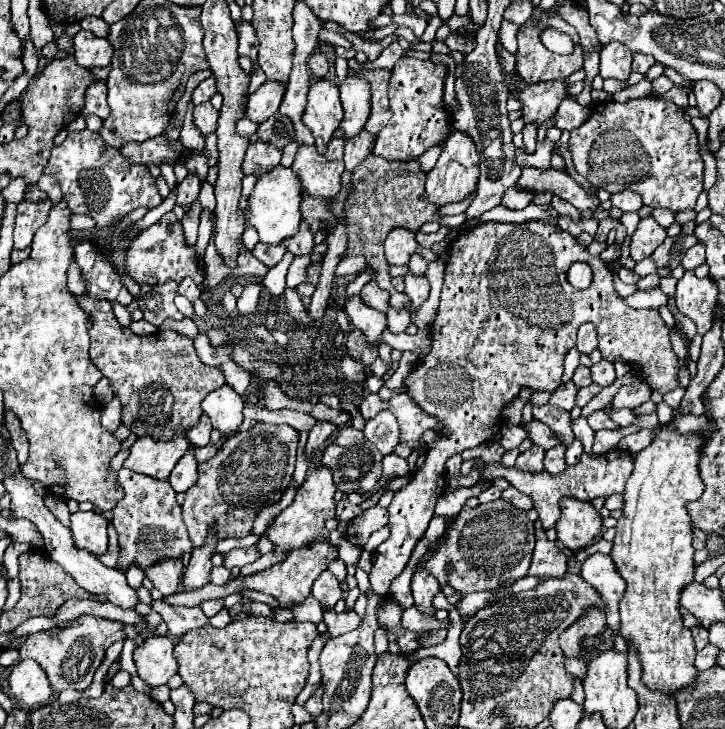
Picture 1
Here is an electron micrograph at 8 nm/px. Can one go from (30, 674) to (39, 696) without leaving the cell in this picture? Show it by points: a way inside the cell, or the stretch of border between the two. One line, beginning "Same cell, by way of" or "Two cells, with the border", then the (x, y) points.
Same cell, by way of (34, 685)

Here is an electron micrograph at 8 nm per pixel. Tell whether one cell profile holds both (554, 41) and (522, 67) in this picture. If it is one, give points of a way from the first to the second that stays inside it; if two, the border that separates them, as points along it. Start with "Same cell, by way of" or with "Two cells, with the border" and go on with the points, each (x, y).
Two cells, with the border (540, 32), (540, 40), (544, 44), (545, 49), (550, 50), (550, 52), (572, 55), (575, 45)

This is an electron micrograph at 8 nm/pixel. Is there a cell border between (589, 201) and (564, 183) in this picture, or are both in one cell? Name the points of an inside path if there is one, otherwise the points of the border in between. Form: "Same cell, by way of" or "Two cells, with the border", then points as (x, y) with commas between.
Same cell, by way of (580, 193)

